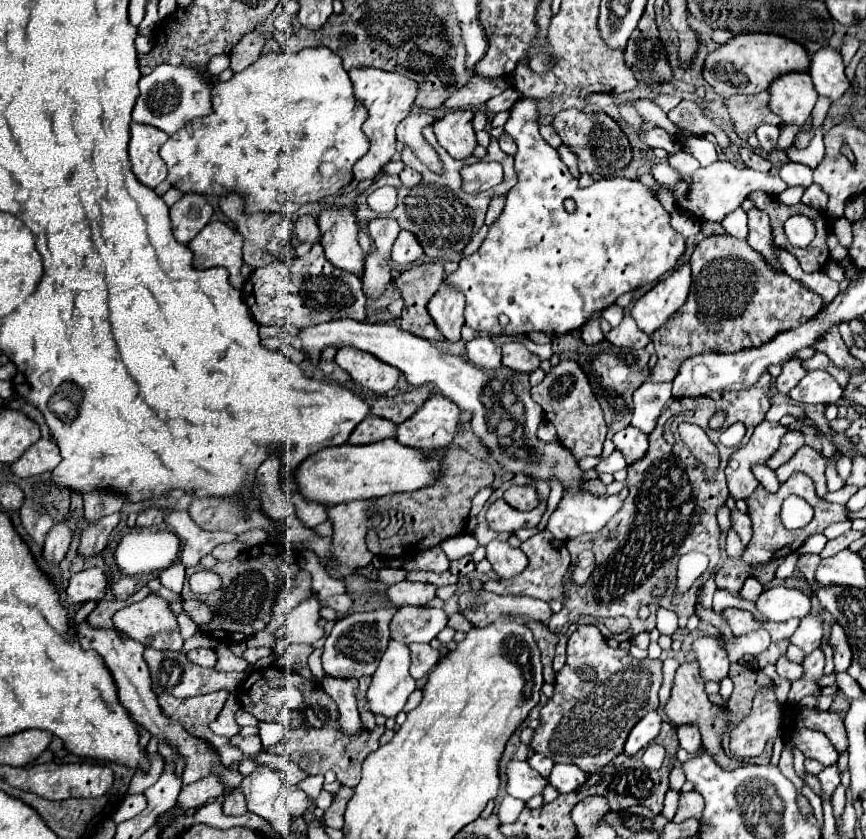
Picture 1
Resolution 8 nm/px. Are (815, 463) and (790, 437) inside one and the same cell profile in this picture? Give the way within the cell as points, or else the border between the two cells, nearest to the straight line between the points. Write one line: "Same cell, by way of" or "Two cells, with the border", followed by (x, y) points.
Two cells, with the border (775, 471), (785, 462), (788, 462), (795, 455), (795, 452), (805, 445)

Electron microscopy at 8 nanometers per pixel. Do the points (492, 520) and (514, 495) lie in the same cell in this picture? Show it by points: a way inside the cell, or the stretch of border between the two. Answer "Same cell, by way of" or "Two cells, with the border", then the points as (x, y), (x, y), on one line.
Two cells, with the border (503, 499), (509, 506), (512, 506), (519, 512), (530, 512), (542, 502)

